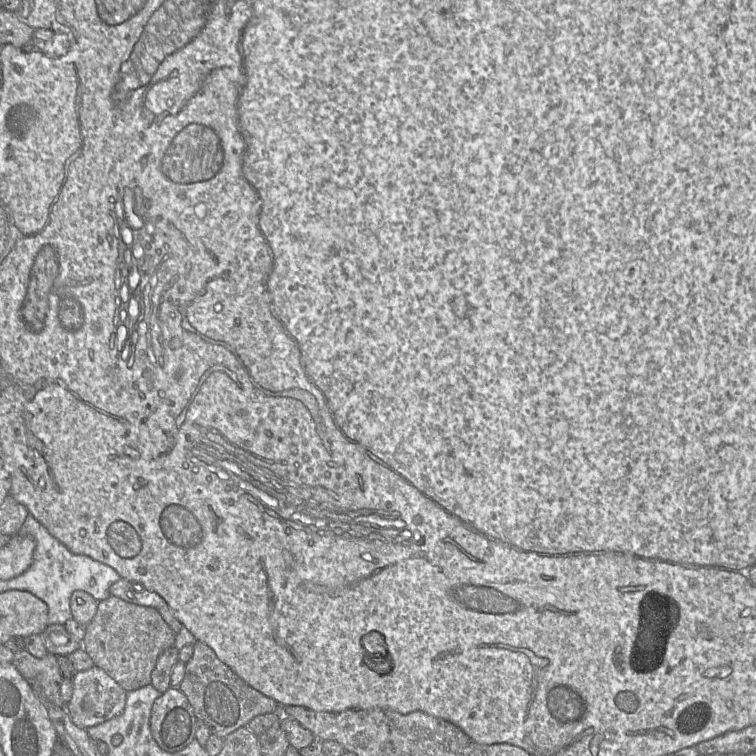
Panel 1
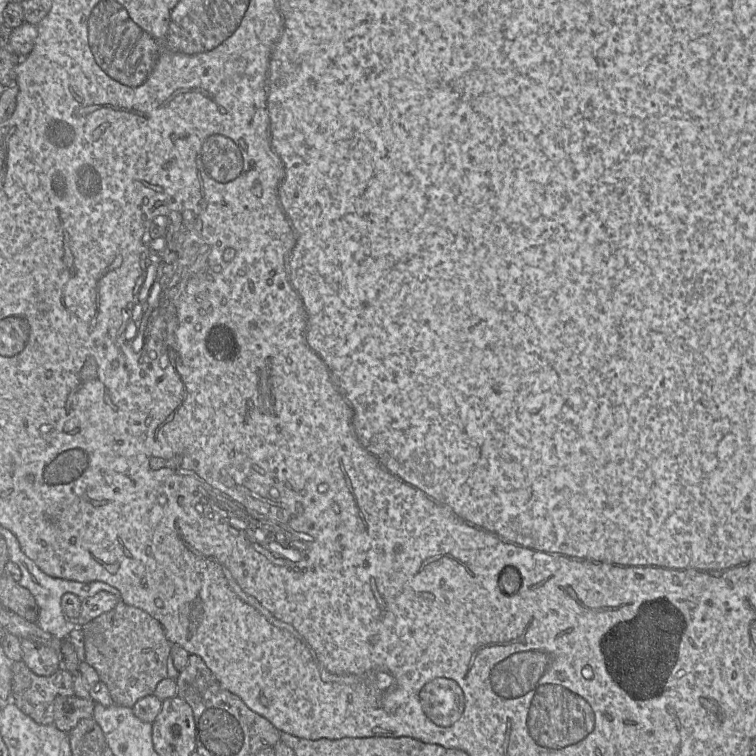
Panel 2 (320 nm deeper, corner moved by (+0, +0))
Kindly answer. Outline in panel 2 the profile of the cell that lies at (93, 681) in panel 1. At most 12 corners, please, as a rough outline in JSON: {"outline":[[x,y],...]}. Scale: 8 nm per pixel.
{"outline":[[58,696],[53,725],[68,733],[93,717],[95,702]]}

